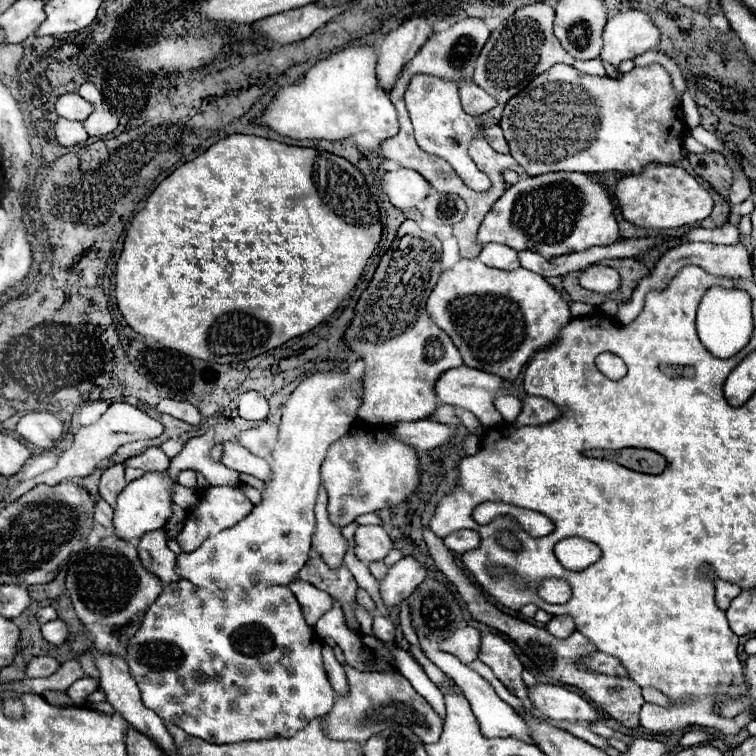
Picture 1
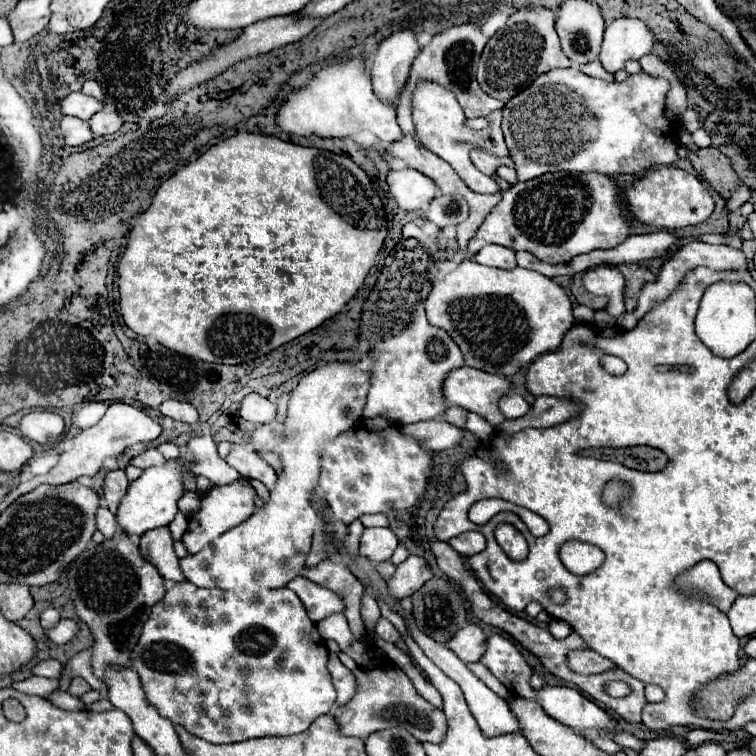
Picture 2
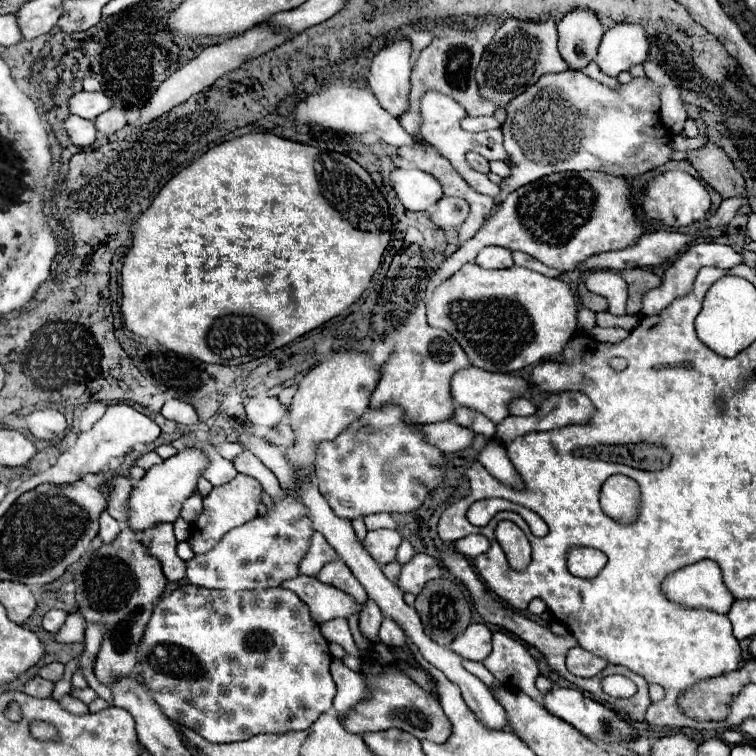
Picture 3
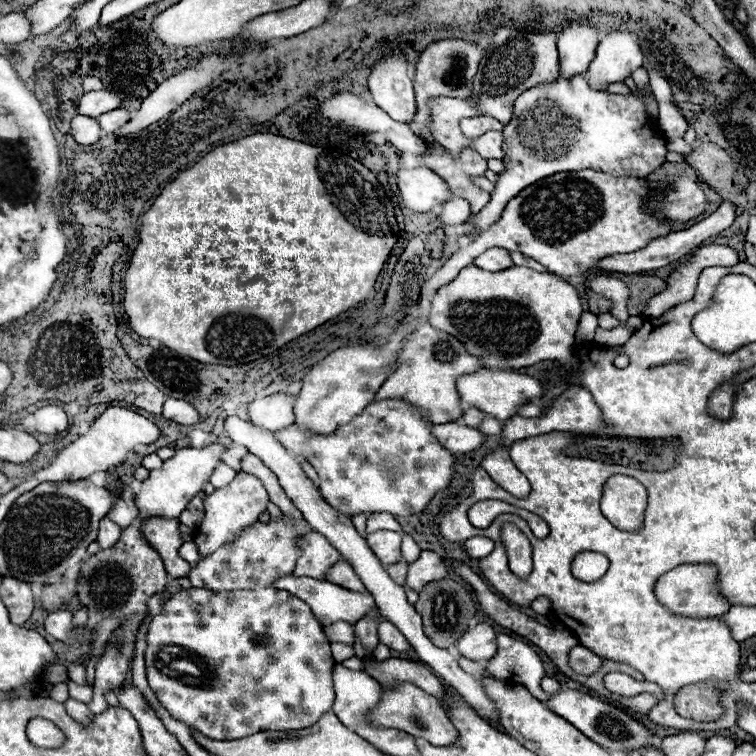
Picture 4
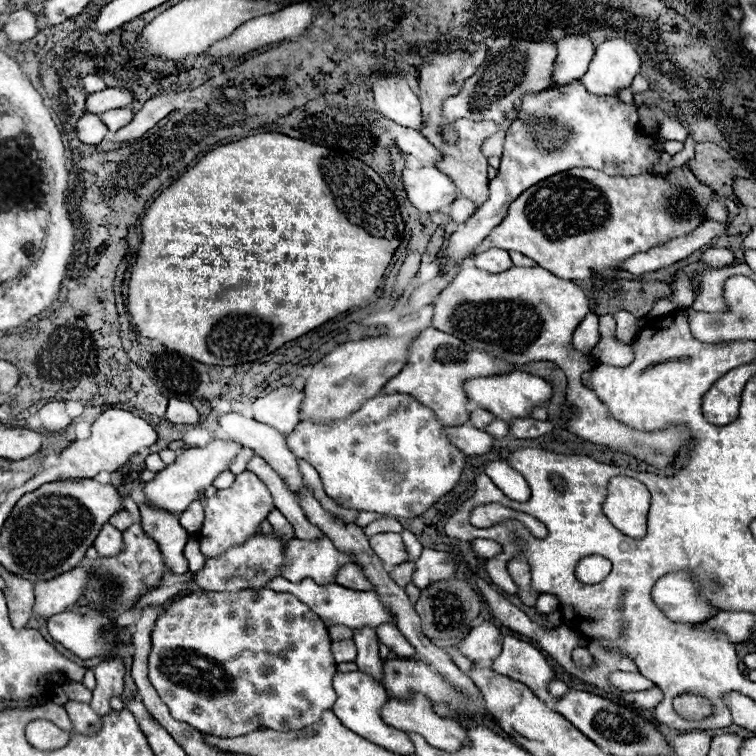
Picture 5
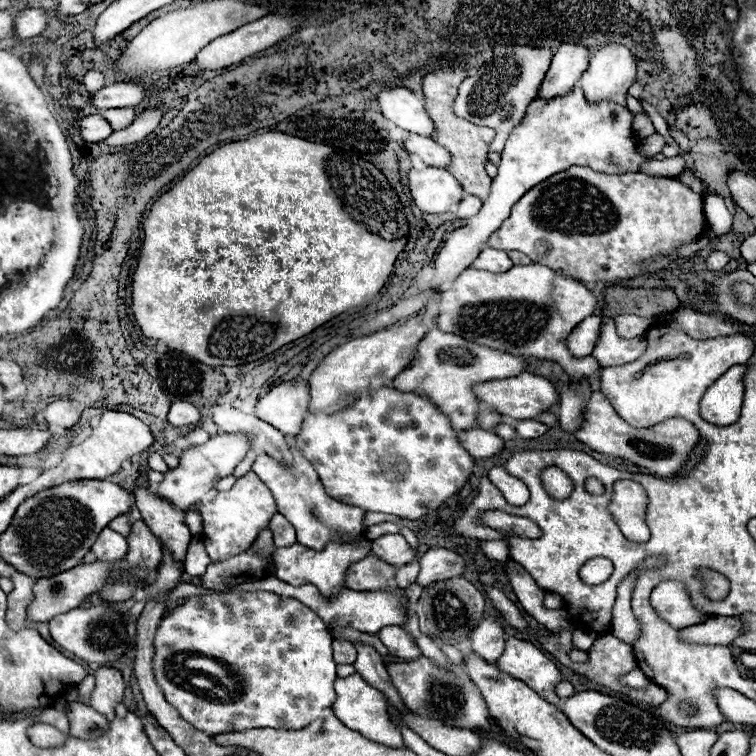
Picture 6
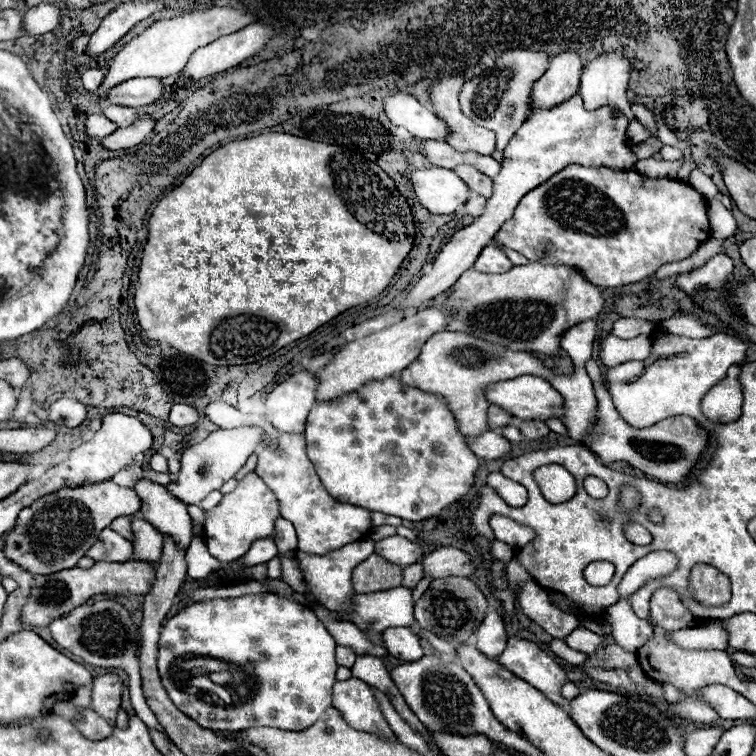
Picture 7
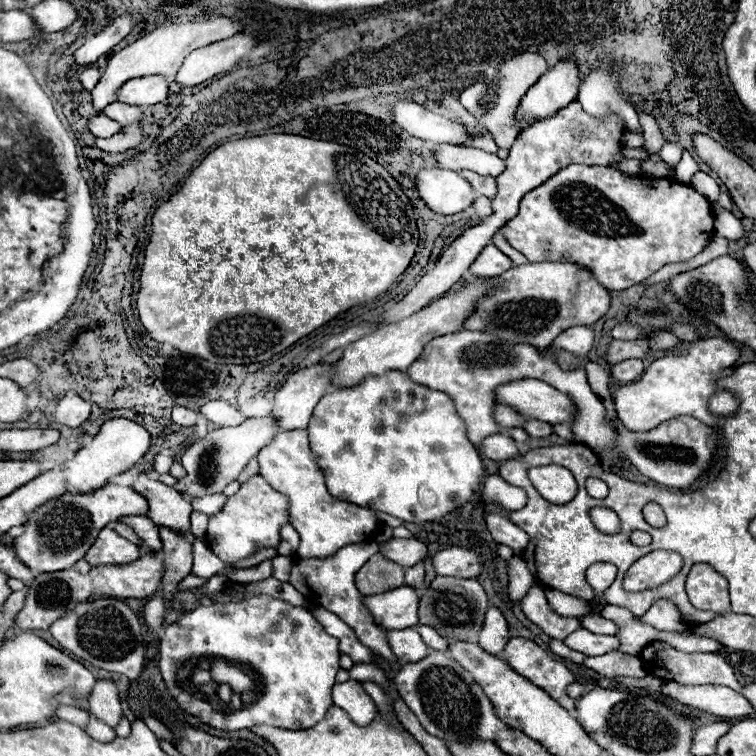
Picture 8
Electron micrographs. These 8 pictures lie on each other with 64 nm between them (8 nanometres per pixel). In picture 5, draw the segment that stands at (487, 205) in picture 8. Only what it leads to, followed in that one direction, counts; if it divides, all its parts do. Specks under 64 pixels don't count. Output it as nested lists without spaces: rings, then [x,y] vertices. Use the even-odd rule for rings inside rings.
[[[460,196],[460,198],[450,206],[450,218],[452,218],[454,222],[464,222],[464,220],[468,220],[468,218],[476,212],[476,208],[478,208],[478,206],[476,206],[472,200]]]

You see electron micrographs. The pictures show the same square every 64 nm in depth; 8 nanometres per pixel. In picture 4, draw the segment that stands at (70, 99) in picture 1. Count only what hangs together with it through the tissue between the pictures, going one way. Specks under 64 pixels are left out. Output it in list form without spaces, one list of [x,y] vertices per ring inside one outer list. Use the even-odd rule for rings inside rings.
[[[98,90],[98,92],[86,92],[82,98],[80,98],[80,104],[78,104],[78,114],[84,114],[84,116],[100,116],[104,112],[110,112],[114,108],[120,108],[122,106],[122,96],[112,92],[112,90]]]

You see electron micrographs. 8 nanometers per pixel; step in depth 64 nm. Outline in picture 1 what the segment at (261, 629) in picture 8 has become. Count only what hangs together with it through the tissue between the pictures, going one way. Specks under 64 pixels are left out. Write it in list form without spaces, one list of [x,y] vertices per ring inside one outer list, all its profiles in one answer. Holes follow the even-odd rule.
[[[188,580],[172,582],[170,586],[164,586],[164,592],[158,596],[156,604],[150,606],[146,612],[146,618],[136,632],[136,636],[128,644],[126,662],[130,666],[132,676],[138,682],[138,688],[142,692],[144,704],[152,710],[152,704],[156,706],[156,712],[160,718],[180,726],[186,734],[202,738],[210,744],[234,744],[234,742],[246,742],[246,740],[268,740],[268,738],[290,738],[306,724],[318,716],[324,716],[334,706],[334,690],[328,682],[324,662],[322,662],[322,640],[318,644],[318,636],[310,624],[306,624],[302,608],[296,600],[296,596],[288,590],[288,586],[268,586],[262,590],[204,590],[194,586]]]

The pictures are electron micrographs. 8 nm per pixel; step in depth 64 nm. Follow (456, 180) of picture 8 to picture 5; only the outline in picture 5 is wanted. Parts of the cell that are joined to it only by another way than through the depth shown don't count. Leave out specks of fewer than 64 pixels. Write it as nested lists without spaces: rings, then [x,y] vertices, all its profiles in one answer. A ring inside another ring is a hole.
[[[424,166],[418,170],[404,170],[402,184],[414,208],[420,212],[446,212],[458,198],[452,180],[436,166]]]

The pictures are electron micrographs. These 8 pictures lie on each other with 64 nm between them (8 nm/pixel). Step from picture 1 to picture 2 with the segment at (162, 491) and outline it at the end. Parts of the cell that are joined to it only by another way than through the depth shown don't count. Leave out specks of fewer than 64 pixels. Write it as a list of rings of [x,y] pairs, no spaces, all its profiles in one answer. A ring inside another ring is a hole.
[[[172,458],[164,466],[152,466],[152,468],[144,470],[138,480],[130,482],[128,492],[118,508],[118,524],[120,524],[122,532],[126,532],[130,536],[134,536],[134,534],[140,536],[148,530],[168,526],[174,520],[174,516],[178,512],[178,500],[186,492],[184,484],[182,484],[182,476],[190,474],[190,470],[186,470],[184,464],[186,462],[182,458]]]

